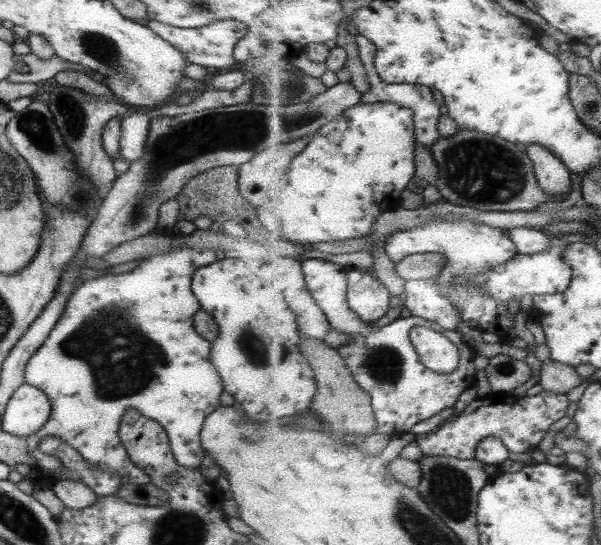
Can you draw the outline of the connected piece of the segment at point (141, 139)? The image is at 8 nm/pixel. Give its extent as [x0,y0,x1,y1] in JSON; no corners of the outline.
[118,113,149,162]

